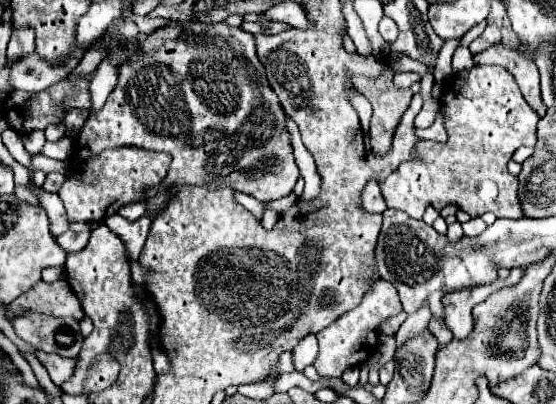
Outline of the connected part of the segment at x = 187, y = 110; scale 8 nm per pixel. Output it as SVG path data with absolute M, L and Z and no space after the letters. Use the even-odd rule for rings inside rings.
M174 23L158 29L148 35L140 53L122 65L116 89L110 93L104 107L90 115L90 121L86 121L82 133L74 141L74 165L80 167L92 155L122 146L165 151L172 155L166 179L160 187L148 189L146 197L154 197L164 187L174 185L176 191L180 191L182 185L198 183L232 187L258 201L272 201L290 195L300 177L286 135L286 115L256 57L254 35L226 23ZM238 131L242 131L242 145L230 145L230 139Z

